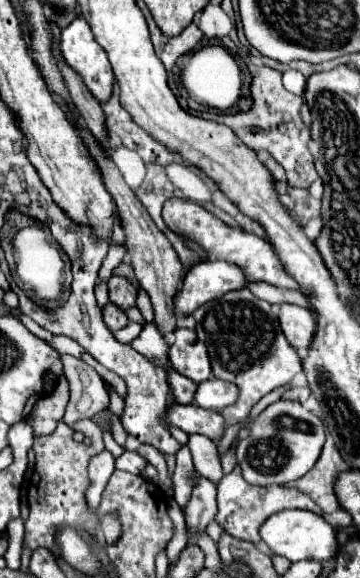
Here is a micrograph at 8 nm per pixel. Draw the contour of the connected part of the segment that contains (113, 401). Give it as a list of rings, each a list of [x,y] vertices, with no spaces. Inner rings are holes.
[[[108,384],[108,394],[110,394],[110,408],[120,418],[122,408],[124,408],[124,400],[122,400],[122,396],[116,392],[116,388],[112,384]]]

